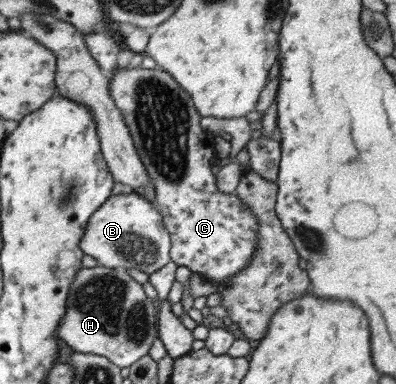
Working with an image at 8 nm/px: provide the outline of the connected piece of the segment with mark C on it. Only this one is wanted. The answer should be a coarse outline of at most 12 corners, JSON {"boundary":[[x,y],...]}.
{"boundary":[[163,69],[109,96],[154,188],[170,261],[215,284],[258,223],[216,189],[214,135]]}

